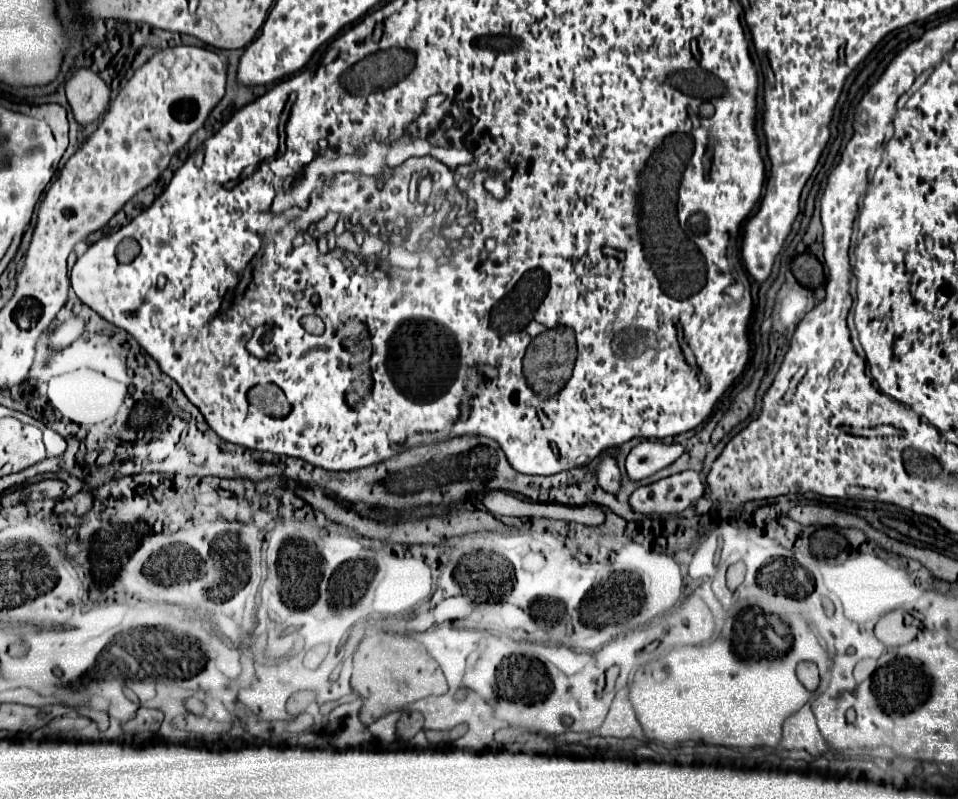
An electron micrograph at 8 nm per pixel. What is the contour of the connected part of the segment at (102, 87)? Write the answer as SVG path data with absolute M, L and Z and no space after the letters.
M77 70L65 84L67 100L73 110L75 120L81 126L95 122L109 106L111 90L109 86L91 70Z

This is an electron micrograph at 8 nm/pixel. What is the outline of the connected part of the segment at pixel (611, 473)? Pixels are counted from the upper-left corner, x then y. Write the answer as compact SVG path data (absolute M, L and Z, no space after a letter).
M605 458L597 466L597 482L603 490L607 490L611 494L617 494L621 490L621 472L613 458Z

